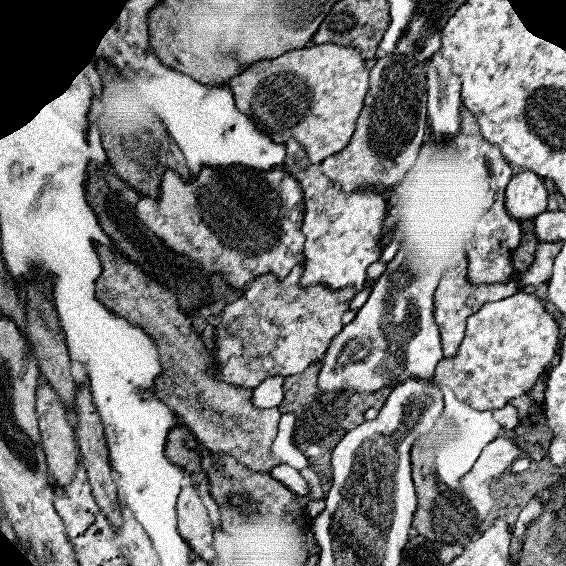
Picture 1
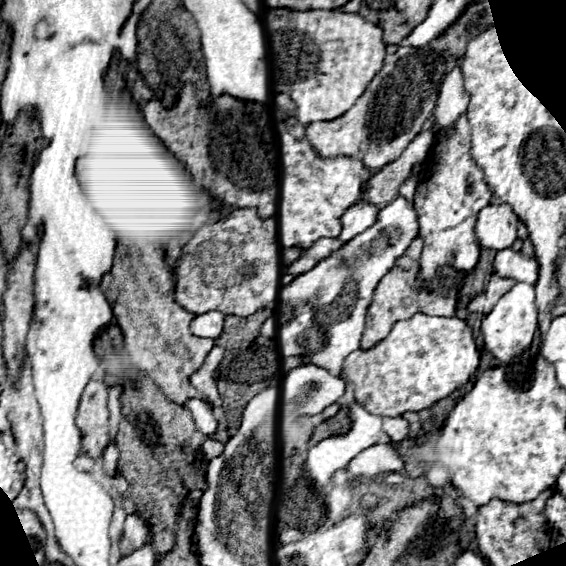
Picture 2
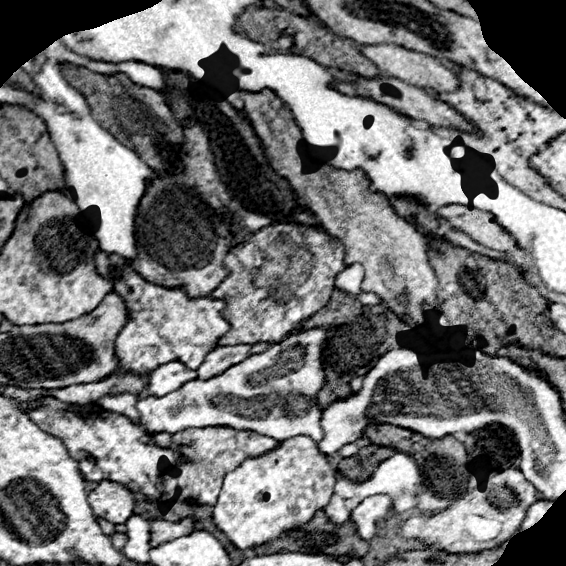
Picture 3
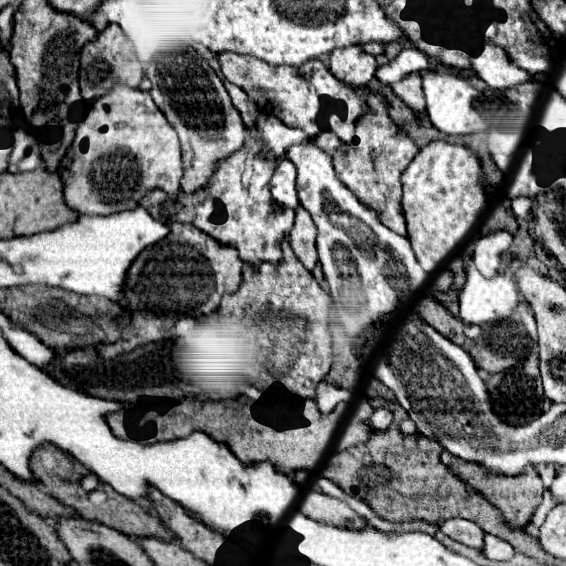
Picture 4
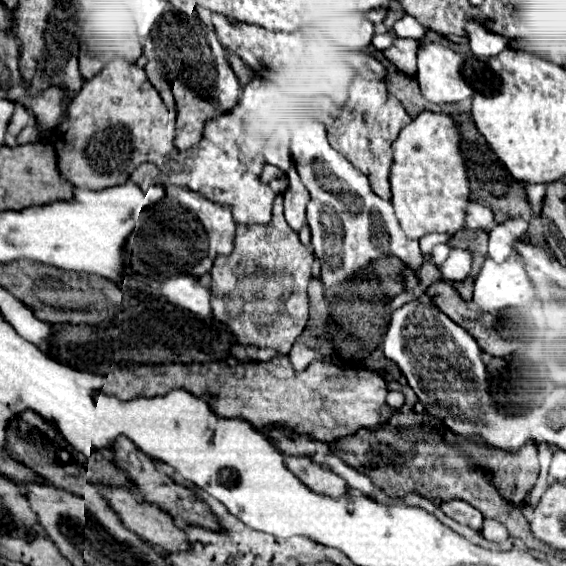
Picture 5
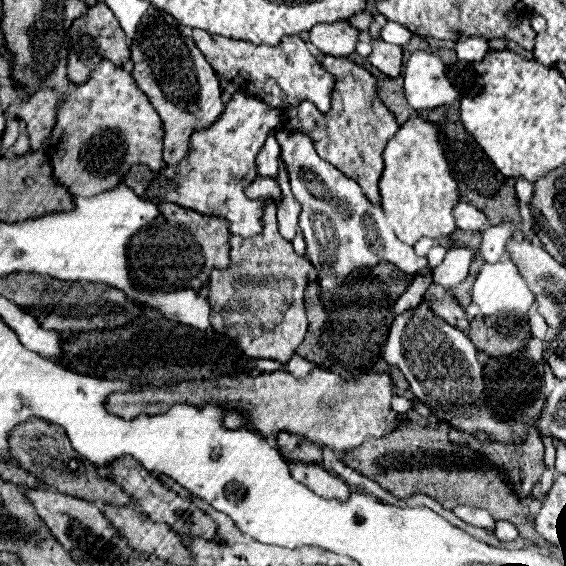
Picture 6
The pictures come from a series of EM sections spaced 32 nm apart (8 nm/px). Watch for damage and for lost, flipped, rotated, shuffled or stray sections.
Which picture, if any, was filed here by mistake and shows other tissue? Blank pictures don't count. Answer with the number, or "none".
none

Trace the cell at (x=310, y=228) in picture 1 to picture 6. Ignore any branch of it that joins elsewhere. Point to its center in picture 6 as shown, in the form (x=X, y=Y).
(x=211, y=180)

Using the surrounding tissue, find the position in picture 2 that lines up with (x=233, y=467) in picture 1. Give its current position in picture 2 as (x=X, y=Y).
(x=146, y=381)

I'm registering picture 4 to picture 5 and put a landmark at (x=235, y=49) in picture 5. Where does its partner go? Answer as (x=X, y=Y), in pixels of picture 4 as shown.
(x=239, y=86)

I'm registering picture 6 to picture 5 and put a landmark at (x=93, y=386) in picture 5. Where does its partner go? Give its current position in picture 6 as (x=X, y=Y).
(x=97, y=392)

